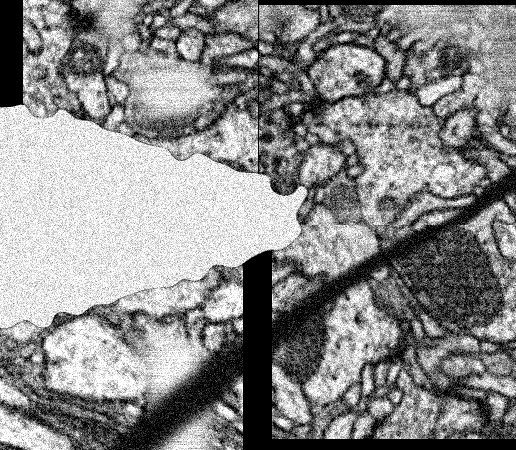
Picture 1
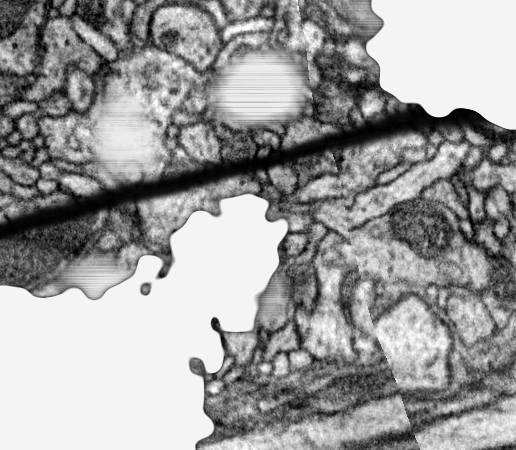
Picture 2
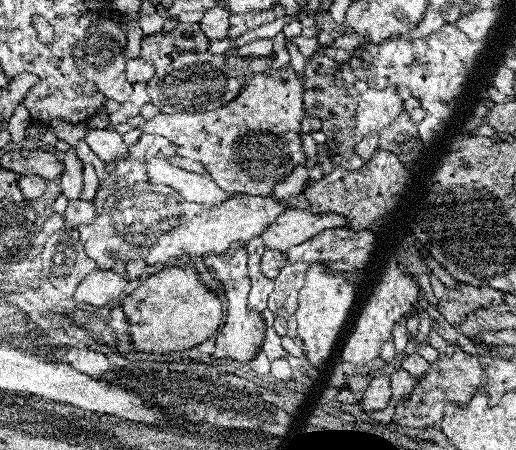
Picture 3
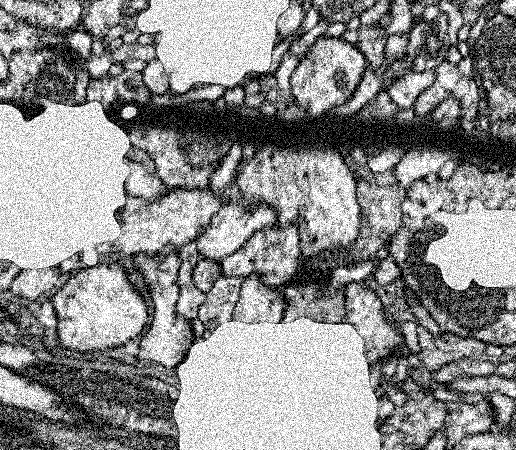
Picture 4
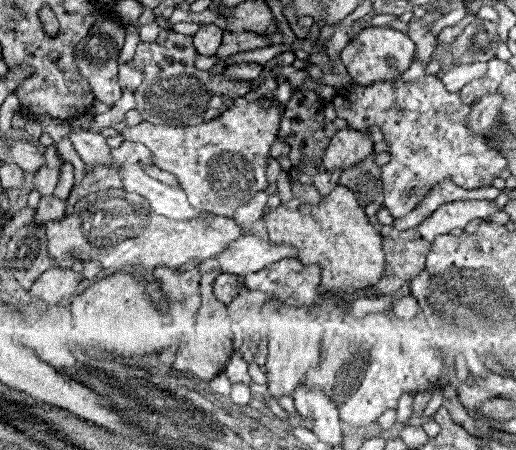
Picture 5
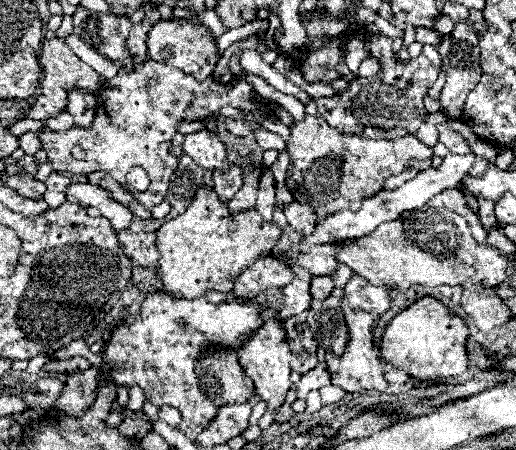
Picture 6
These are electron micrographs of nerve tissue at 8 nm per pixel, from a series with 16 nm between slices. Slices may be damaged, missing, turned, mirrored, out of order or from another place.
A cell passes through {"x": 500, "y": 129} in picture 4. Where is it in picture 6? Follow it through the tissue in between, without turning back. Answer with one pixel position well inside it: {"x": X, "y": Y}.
{"x": 10, "y": 112}

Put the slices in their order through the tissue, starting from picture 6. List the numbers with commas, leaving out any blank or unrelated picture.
6, 2, 1, 5, 3, 4

